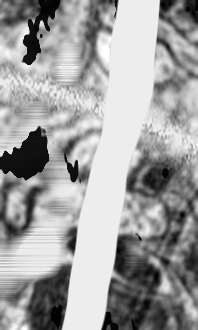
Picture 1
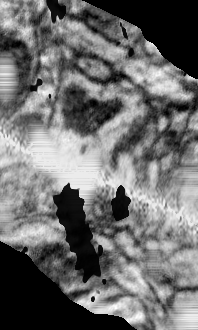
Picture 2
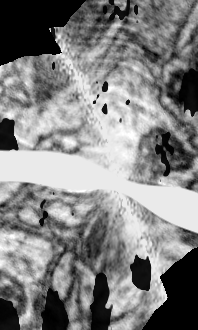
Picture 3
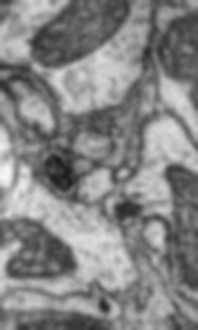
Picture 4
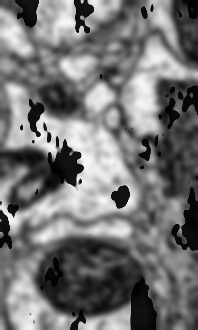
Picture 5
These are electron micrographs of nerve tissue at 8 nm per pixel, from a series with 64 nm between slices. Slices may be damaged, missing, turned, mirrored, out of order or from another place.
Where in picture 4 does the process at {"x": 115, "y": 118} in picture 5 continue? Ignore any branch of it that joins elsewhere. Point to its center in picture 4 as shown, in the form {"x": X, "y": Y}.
{"x": 118, "y": 212}

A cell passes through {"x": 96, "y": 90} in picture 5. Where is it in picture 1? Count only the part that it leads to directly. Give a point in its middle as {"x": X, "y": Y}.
{"x": 85, "y": 158}

